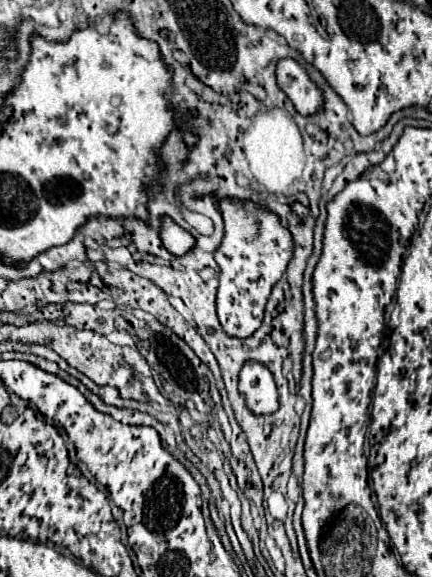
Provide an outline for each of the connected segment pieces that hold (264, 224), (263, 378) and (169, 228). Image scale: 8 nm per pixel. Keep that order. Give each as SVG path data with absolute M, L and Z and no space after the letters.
M224 197L218 199L218 211L224 217L224 239L214 251L214 261L220 267L218 317L230 337L244 339L260 327L272 285L284 275L292 259L294 241L290 231L280 223L280 217L258 203Z
M247 361L239 373L238 389L245 398L246 407L248 407L252 413L256 413L256 415L270 415L270 413L278 411L278 389L271 372L265 365L256 361Z
M168 215L162 217L162 225L160 225L160 239L162 239L162 245L172 253L172 255L186 255L190 249L194 249L194 243L196 239L186 231L182 229L180 225L176 225Z

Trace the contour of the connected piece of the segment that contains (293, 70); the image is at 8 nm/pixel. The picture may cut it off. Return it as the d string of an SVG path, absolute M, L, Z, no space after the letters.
M280 59L276 65L278 87L294 103L300 115L312 115L322 109L322 93L308 73L294 59Z

